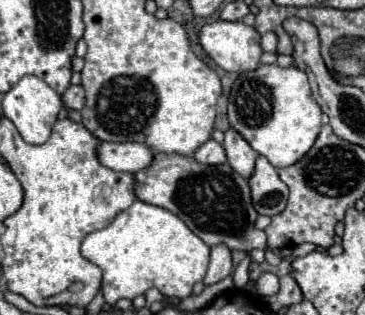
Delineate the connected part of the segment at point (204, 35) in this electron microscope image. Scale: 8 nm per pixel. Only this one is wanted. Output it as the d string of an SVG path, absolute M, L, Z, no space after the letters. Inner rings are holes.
M218 20L214 24L206 24L200 32L200 44L206 54L224 70L228 72L250 72L256 70L260 64L260 56L264 54L260 48L260 34L244 24L244 22L224 22Z

